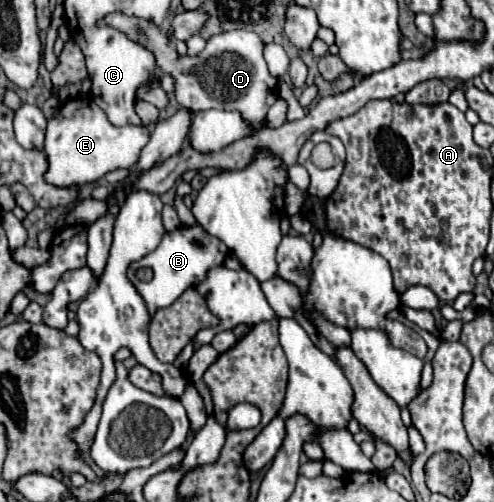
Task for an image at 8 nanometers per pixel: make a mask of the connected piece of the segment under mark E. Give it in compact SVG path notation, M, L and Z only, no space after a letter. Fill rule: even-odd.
M70 99L64 105L60 105L60 113L48 121L48 129L46 129L46 143L44 143L44 151L48 155L48 173L46 173L46 181L56 185L56 187L70 187L70 185L84 185L90 181L98 181L102 179L106 173L114 171L114 169L132 169L138 161L138 155L142 151L142 147L148 143L148 129L146 127L136 127L136 125L126 125L126 127L116 127L108 121L106 113L102 109L98 109L98 105L94 105L92 99Z

